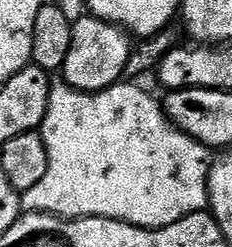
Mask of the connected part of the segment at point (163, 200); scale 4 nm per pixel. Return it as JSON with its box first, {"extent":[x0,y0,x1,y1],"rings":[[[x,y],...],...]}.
{"extent":[21,81,212,229],"rings":[[[54,81],[50,84],[48,97],[48,113],[44,117],[40,134],[48,149],[48,173],[44,178],[32,185],[32,189],[21,192],[22,205],[27,212],[39,215],[56,215],[59,219],[115,219],[121,223],[129,223],[132,227],[149,227],[157,229],[167,227],[180,221],[185,215],[197,211],[206,211],[208,207],[208,173],[212,162],[211,152],[203,143],[196,141],[191,135],[185,135],[181,129],[170,122],[163,104],[158,103],[146,91],[141,91],[130,81],[119,81],[114,86],[103,91],[76,91],[64,81]]]}

